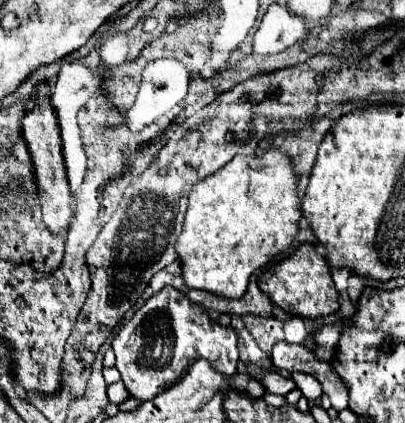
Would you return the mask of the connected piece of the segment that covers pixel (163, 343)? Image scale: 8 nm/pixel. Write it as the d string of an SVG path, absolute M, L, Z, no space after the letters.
M166 286L162 292L154 294L152 298L148 298L138 310L136 314L120 328L120 332L116 334L112 348L116 352L116 368L122 374L122 382L128 390L128 394L140 402L152 400L156 394L164 392L166 388L174 386L182 374L188 370L188 366L192 362L196 362L198 358L204 358L212 364L214 370L222 372L224 376L232 376L236 374L236 366L238 366L238 348L236 348L238 336L234 332L234 328L224 328L218 322L210 320L204 312L202 306L192 304L182 292L174 290L172 286Z

